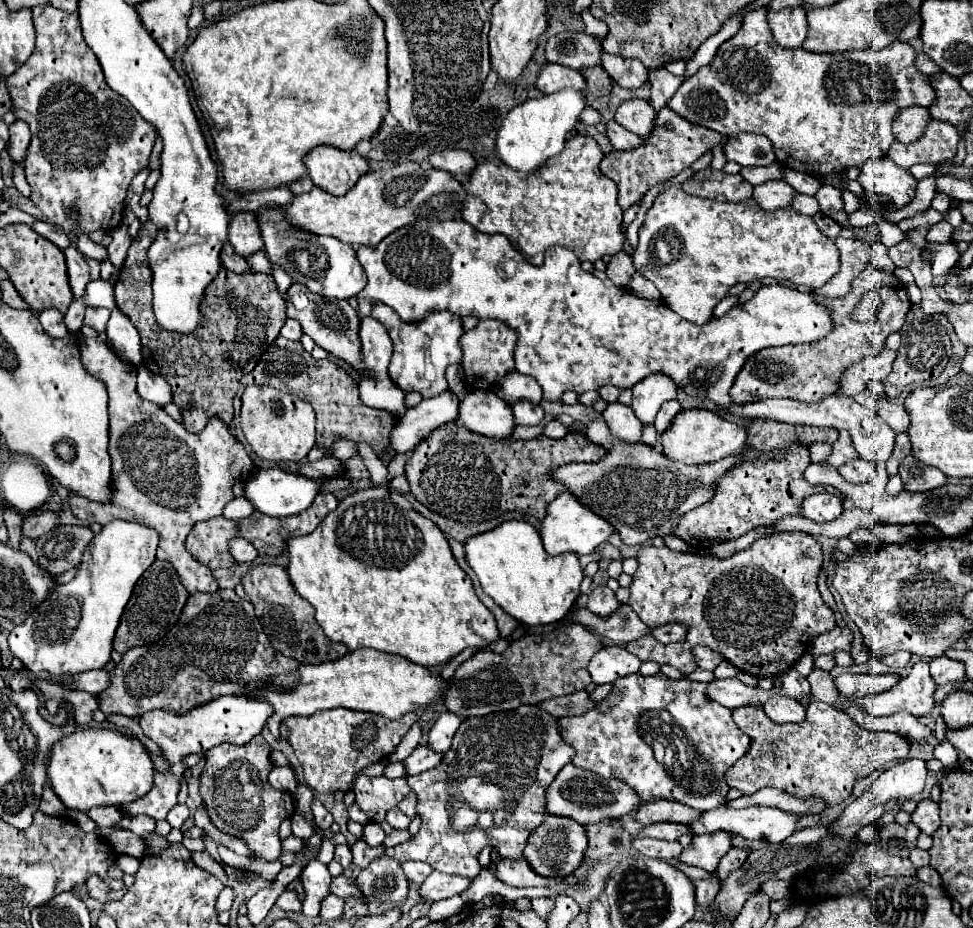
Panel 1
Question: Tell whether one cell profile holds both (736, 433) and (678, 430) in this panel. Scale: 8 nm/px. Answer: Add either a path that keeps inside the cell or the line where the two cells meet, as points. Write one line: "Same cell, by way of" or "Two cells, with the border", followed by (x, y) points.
Same cell, by way of (716, 439)

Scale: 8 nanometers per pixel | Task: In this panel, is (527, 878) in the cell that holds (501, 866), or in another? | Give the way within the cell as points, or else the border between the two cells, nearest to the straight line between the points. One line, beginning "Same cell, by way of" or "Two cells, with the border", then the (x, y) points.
Same cell, by way of (504, 869)

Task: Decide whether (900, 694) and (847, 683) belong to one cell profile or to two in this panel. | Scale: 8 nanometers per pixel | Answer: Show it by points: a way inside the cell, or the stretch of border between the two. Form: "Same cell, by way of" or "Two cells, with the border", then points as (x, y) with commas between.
Two cells, with the border (854, 701), (855, 699), (862, 699), (890, 691), (900, 681), (900, 678)

